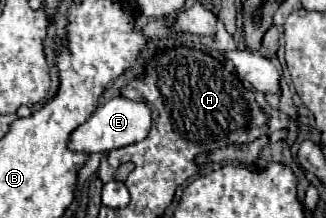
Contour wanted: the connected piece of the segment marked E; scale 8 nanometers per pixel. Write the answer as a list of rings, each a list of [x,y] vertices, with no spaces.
[[[113,97],[103,103],[77,131],[73,131],[69,147],[83,153],[107,153],[119,147],[127,147],[143,141],[151,131],[151,109],[143,101],[131,101],[127,97]]]

